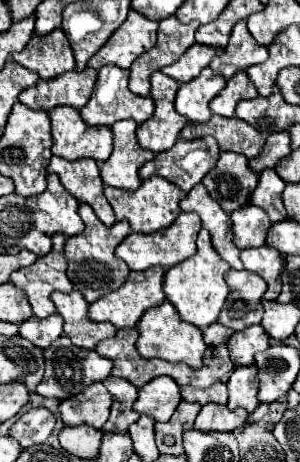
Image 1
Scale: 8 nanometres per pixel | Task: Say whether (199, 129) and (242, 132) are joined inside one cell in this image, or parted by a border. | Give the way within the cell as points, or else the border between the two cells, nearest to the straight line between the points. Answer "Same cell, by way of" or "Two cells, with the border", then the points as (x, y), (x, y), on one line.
Same cell, by way of (221, 122)

